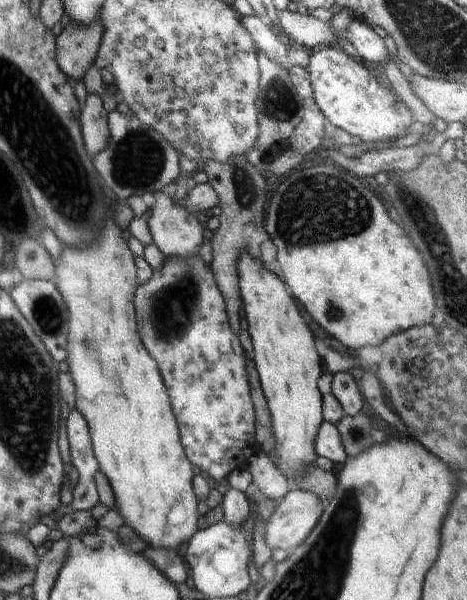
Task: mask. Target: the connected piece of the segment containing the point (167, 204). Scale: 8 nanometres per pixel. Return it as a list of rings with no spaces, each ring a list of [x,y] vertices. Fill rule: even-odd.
[[[159,192],[155,196],[155,206],[147,215],[153,243],[167,259],[191,259],[203,242],[201,224],[169,195]]]

